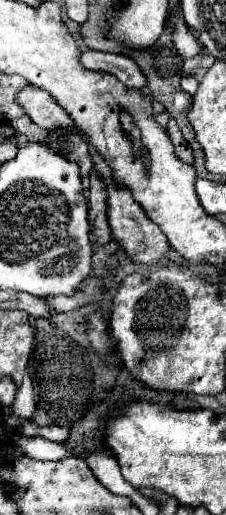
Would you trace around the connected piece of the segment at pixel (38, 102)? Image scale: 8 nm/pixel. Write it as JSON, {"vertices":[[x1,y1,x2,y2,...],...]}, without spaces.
{"vertices":[[23,87,17,93,17,103,25,109,25,113,31,117,33,123,37,123,43,129,53,129,53,127,71,127,75,129,73,121,67,119,63,109,53,101,53,97,39,89,39,87]]}

